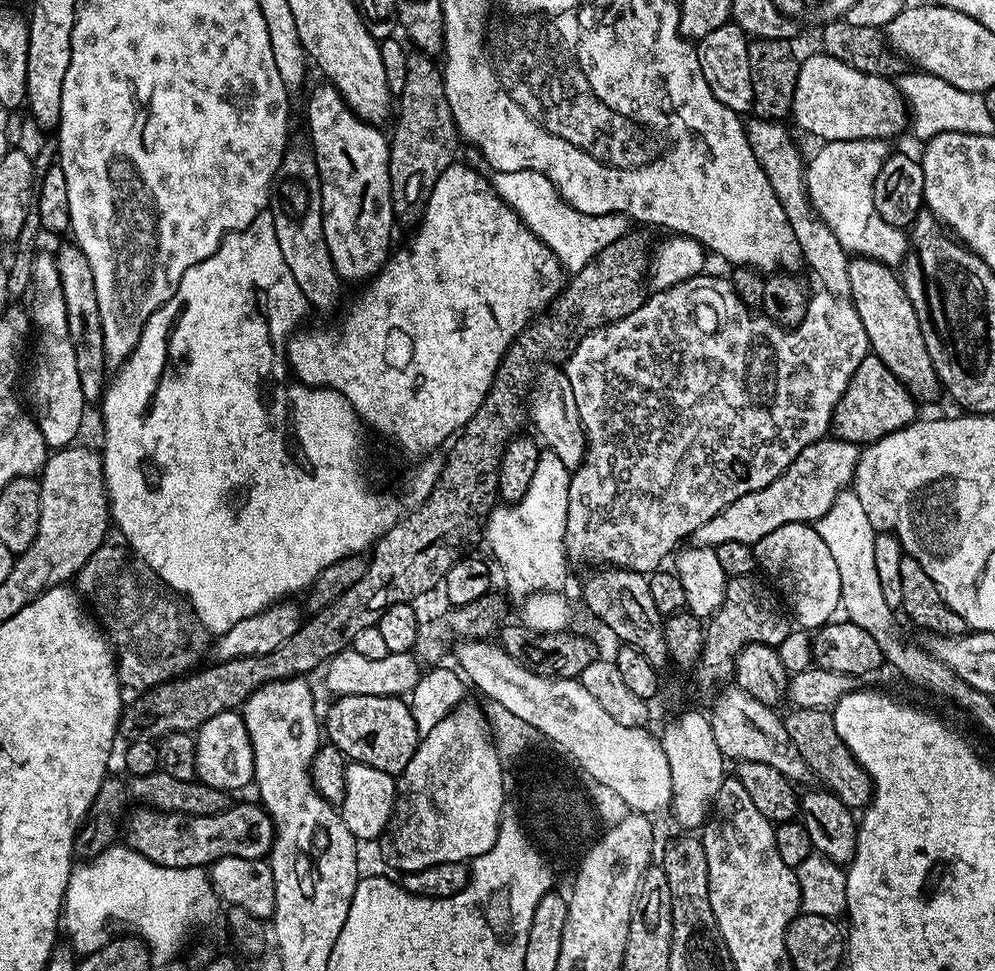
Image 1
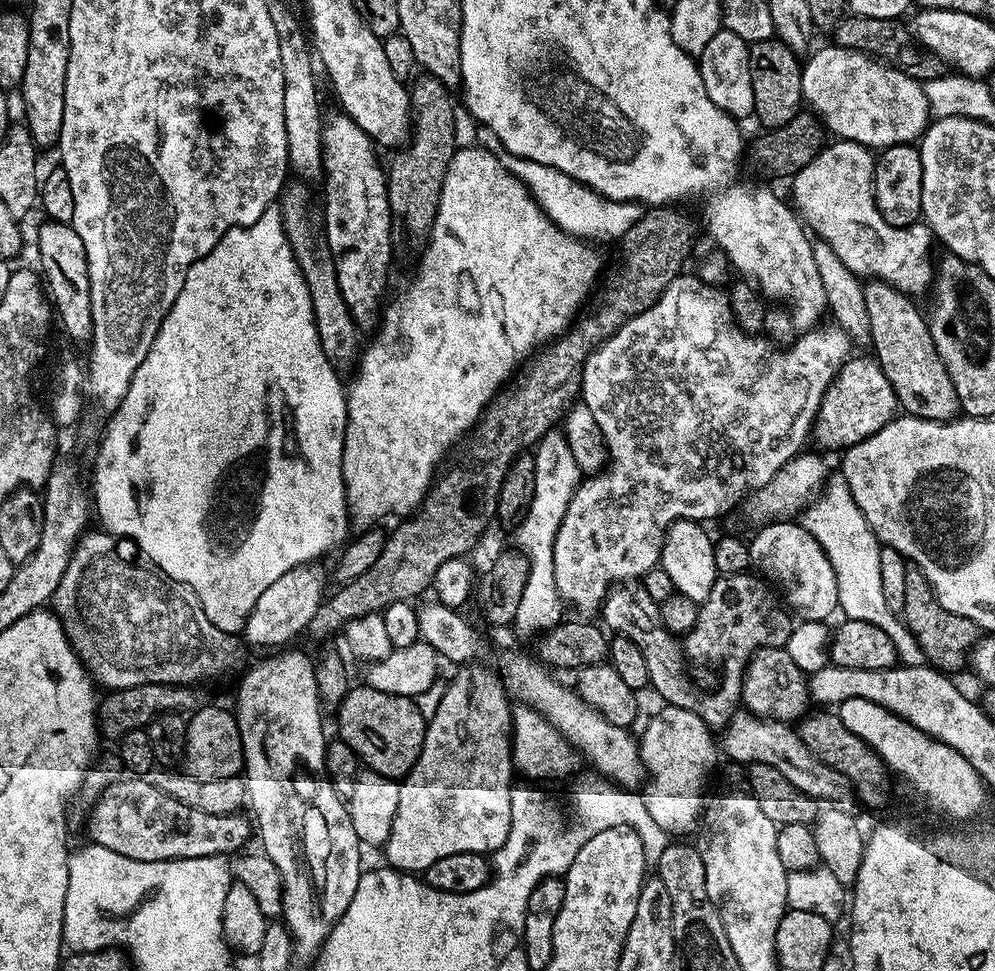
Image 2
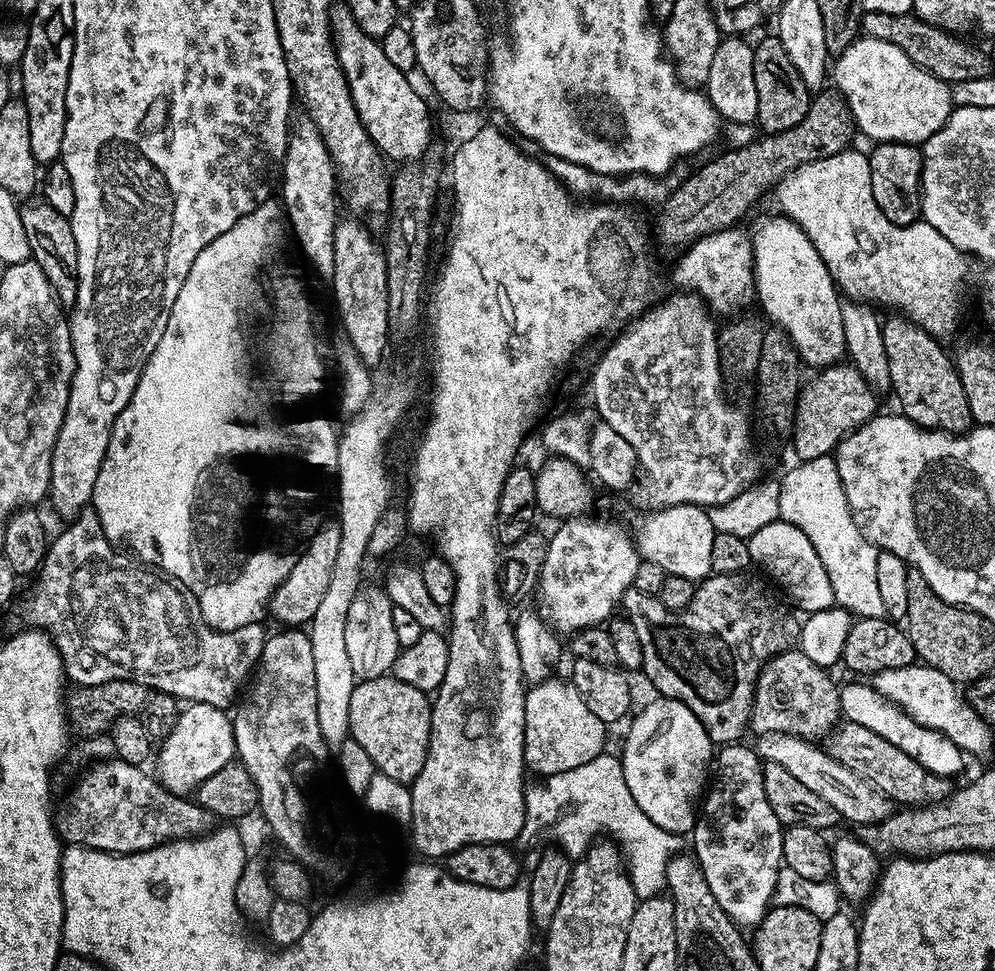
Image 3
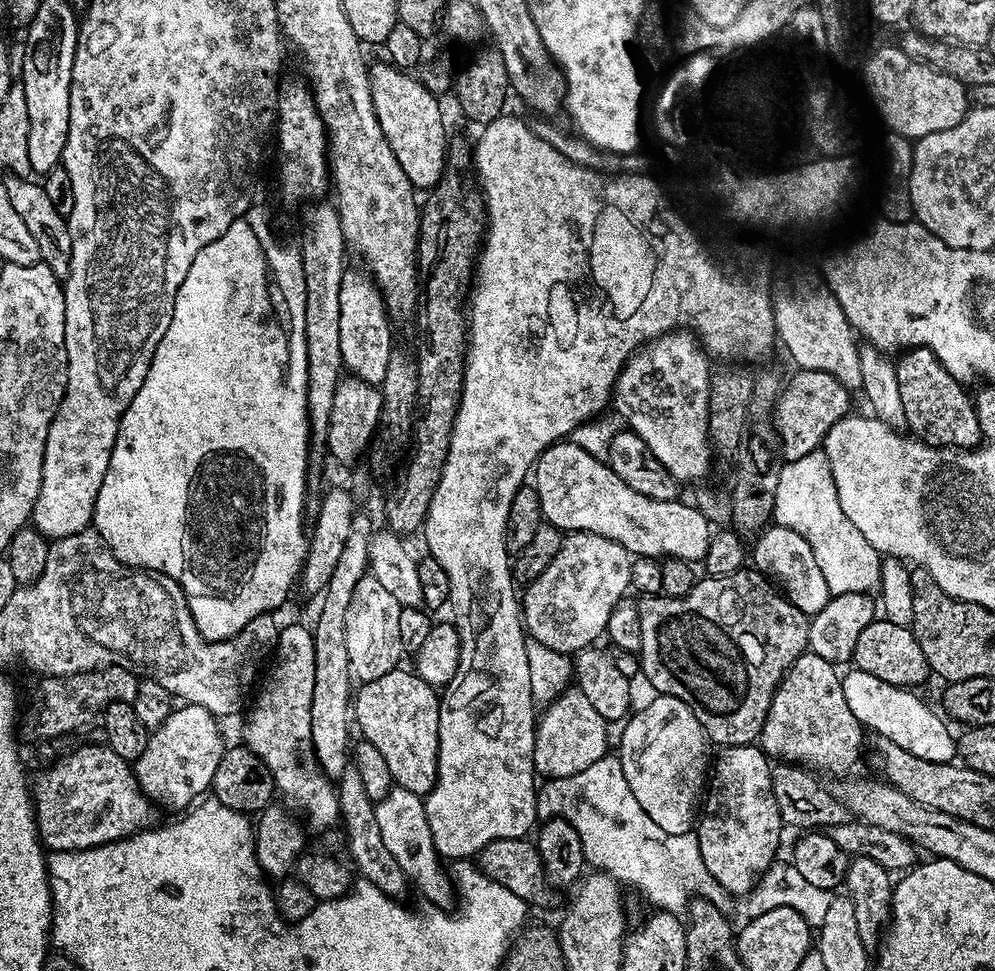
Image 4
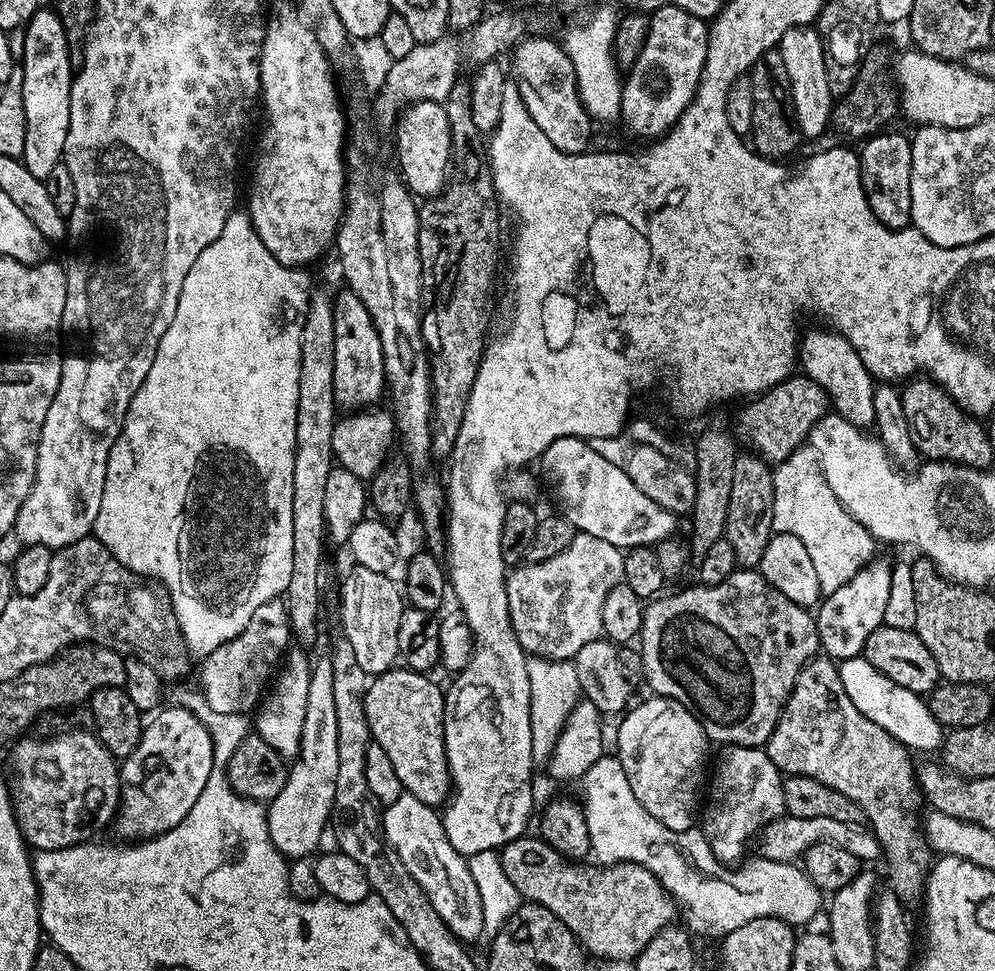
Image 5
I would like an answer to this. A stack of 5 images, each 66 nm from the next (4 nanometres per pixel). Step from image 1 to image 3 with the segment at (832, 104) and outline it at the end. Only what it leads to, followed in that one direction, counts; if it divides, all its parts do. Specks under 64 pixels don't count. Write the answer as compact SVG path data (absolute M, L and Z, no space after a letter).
M861 35L844 53L831 61L830 84L844 95L852 111L852 120L860 127L861 134L869 136L872 142L882 144L893 140L922 146L935 132L942 130L954 107L949 85L919 68L901 48L894 46L894 42L882 42L873 36Z

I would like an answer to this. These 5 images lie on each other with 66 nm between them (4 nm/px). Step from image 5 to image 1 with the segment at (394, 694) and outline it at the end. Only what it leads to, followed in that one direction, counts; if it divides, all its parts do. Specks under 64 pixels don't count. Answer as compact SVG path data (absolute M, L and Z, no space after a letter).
M341 696L331 702L328 720L326 716L327 743L338 746L349 761L374 766L374 770L383 772L403 772L406 762L414 758L422 735L415 726L409 705L401 697Z

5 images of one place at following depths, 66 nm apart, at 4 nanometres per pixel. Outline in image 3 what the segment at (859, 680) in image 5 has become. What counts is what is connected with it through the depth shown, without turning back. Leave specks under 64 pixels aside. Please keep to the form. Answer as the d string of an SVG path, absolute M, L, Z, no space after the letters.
M871 683L843 685L840 688L840 710L845 721L866 726L866 730L874 730L874 734L882 734L886 742L910 754L910 758L917 760L926 770L937 772L939 776L951 777L952 772L960 772L964 768L965 753L958 746L954 746L954 742L946 739L941 732L924 728L916 720L911 720L901 708L875 692Z

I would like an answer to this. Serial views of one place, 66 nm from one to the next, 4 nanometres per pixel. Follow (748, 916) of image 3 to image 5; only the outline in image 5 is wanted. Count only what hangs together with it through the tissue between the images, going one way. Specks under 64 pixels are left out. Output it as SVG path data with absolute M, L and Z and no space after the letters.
M733 744L721 752L724 753L717 758L716 769L713 772L711 769L706 784L708 805L702 808L702 824L704 820L705 829L716 828L710 832L713 857L732 866L745 859L744 847L752 835L753 839L771 820L785 815L784 776L774 762L770 762L763 747L747 748Z

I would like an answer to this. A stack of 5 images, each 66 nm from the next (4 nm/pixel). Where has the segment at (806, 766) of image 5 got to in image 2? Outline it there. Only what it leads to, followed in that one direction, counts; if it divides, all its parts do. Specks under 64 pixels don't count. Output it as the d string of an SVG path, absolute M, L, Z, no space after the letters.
M787 647L759 648L752 655L744 671L740 699L743 707L755 716L785 722L799 721L809 711L810 705L805 673L794 666L794 658L790 658Z

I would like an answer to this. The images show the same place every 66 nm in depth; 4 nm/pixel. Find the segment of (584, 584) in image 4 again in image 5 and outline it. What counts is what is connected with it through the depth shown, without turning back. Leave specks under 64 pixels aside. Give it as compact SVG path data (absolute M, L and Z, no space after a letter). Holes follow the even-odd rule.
M578 534L554 558L517 567L507 577L512 632L529 657L572 660L586 642L601 639L602 602L624 574L624 552L602 538ZM525 567L525 568L524 568ZM517 571L517 572L516 572Z

